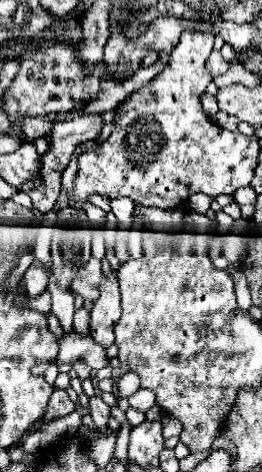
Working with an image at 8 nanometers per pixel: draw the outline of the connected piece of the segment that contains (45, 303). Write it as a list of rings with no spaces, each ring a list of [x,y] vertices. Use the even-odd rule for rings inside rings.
[[[45,290],[40,296],[35,298],[20,297],[18,304],[21,307],[29,307],[43,314],[47,314],[51,310],[52,299],[49,292]]]

